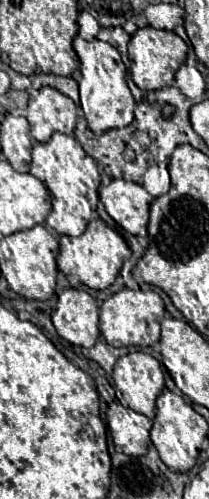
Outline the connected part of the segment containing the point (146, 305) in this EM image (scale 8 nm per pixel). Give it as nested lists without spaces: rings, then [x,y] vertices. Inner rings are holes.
[[[124,287],[122,291],[108,297],[100,307],[100,333],[108,345],[116,347],[150,347],[160,339],[160,321],[166,309],[162,297],[156,291],[132,291]]]

